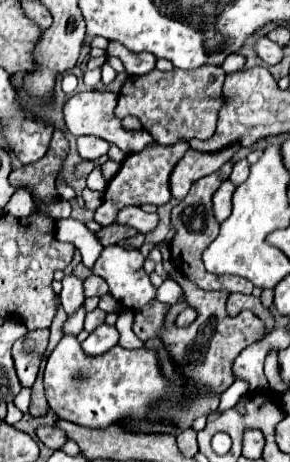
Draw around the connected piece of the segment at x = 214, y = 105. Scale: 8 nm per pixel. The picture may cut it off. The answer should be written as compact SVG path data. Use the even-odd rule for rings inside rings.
M207 66L197 70L151 70L143 76L129 76L121 94L119 104L115 108L115 116L137 116L143 124L143 128L155 138L155 142L169 146L179 140L189 142L191 138L207 140L215 134L217 124L217 112L223 94L223 80L225 72L219 66Z

